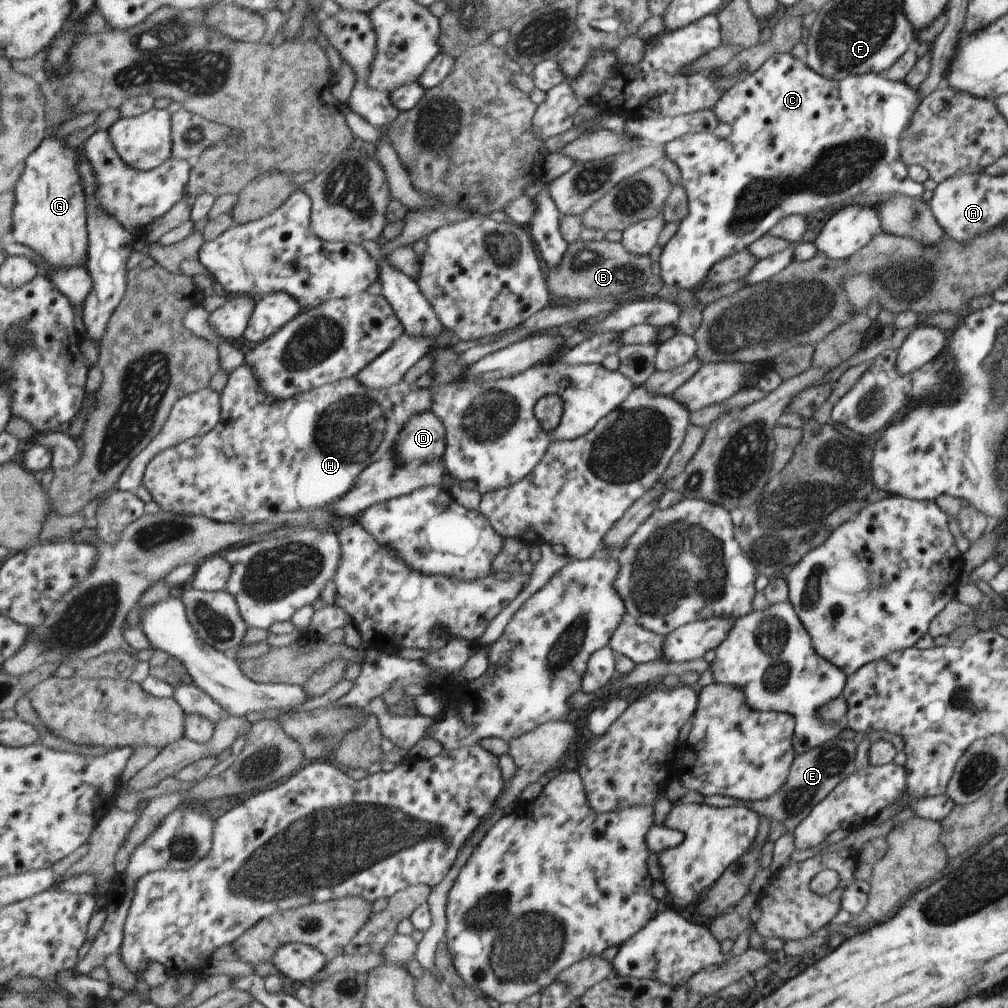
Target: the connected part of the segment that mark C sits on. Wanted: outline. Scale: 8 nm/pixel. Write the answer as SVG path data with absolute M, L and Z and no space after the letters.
M775 53L767 57L759 68L737 83L733 83L728 89L723 90L720 100L711 110L716 114L719 122L727 123L731 127L731 134L724 139L718 139L710 133L697 133L680 136L678 139L664 144L664 156L669 158L679 169L678 184L683 187L686 194L687 214L678 222L675 234L661 245L658 258L658 276L665 286L675 289L693 290L696 286L705 284L705 278L715 263L743 249L747 249L753 242L769 232L776 222L787 215L799 215L806 217L811 212L823 210L827 206L840 209L860 200L878 199L887 194L905 195L920 198L924 191L921 184L909 178L906 166L900 161L900 136L908 127L917 105L918 94L915 89L910 89L903 81L890 81L882 74L865 73L860 75L847 75L844 79L834 81L827 80L810 69L803 61L798 61L789 53Z

